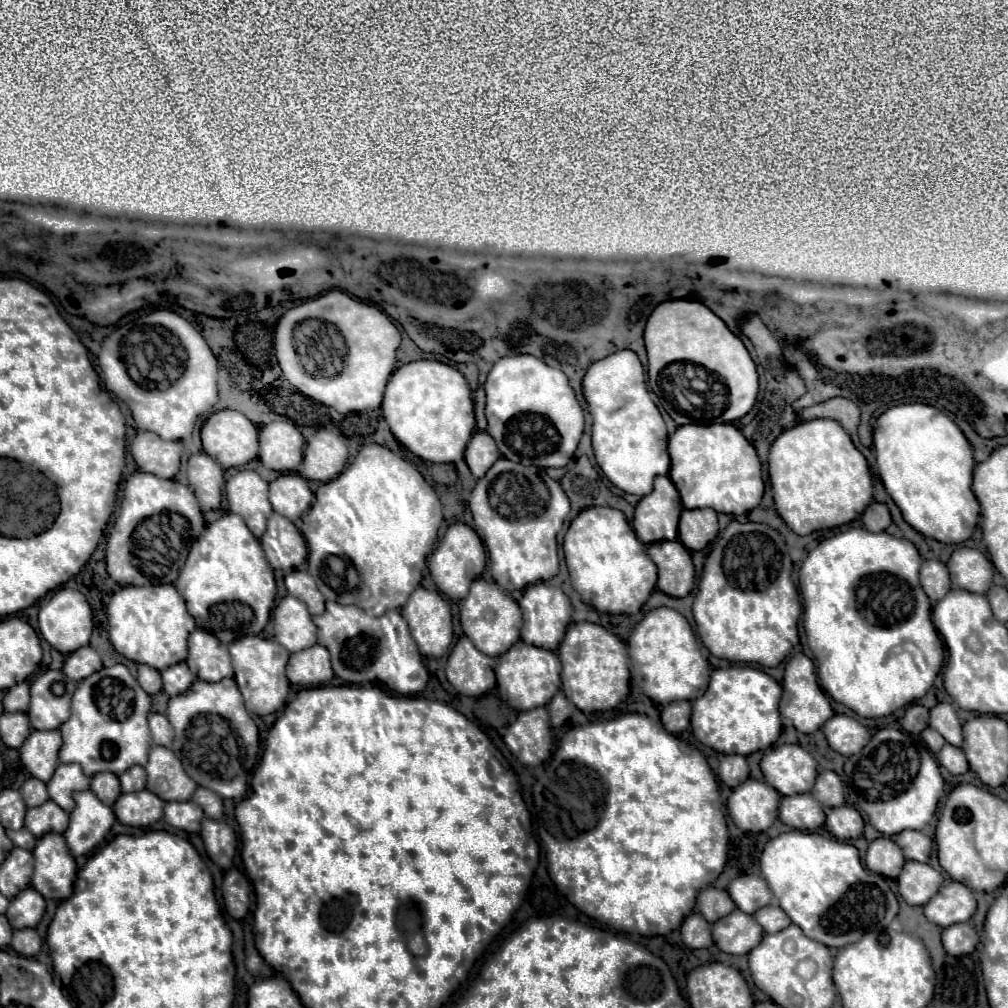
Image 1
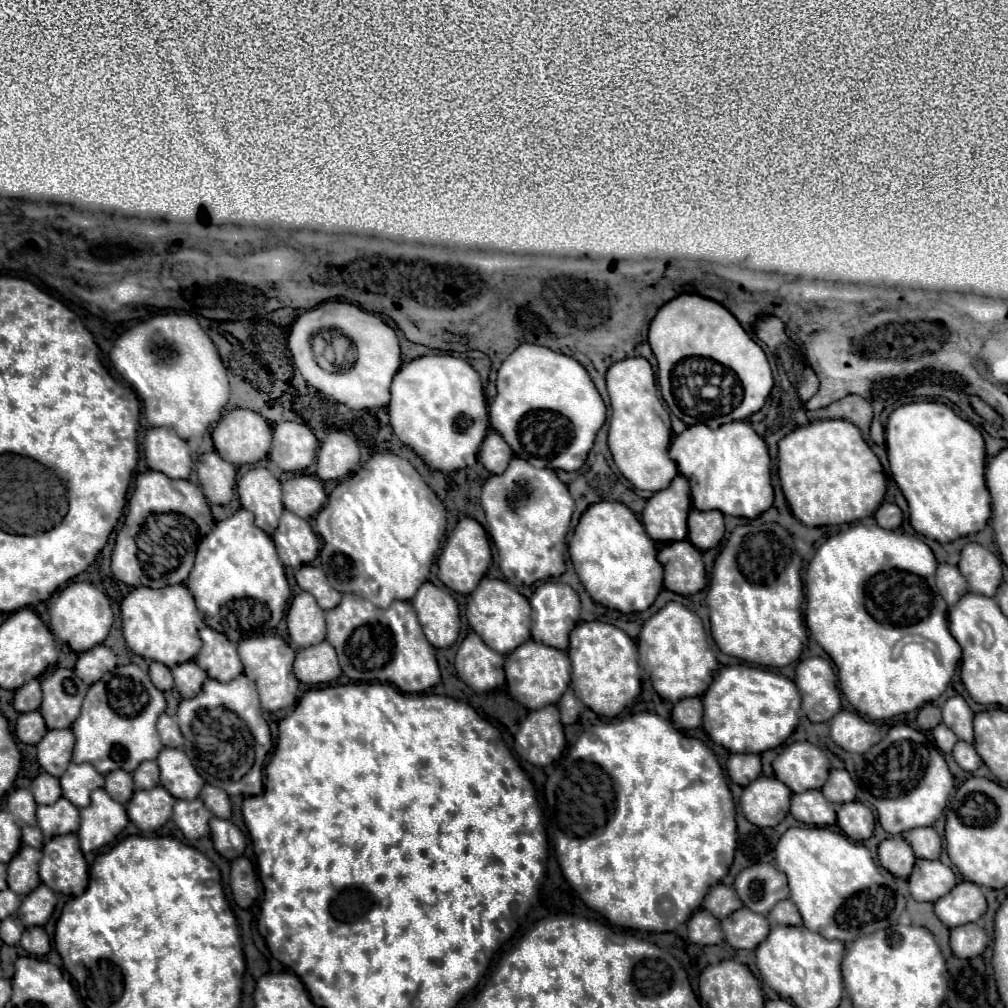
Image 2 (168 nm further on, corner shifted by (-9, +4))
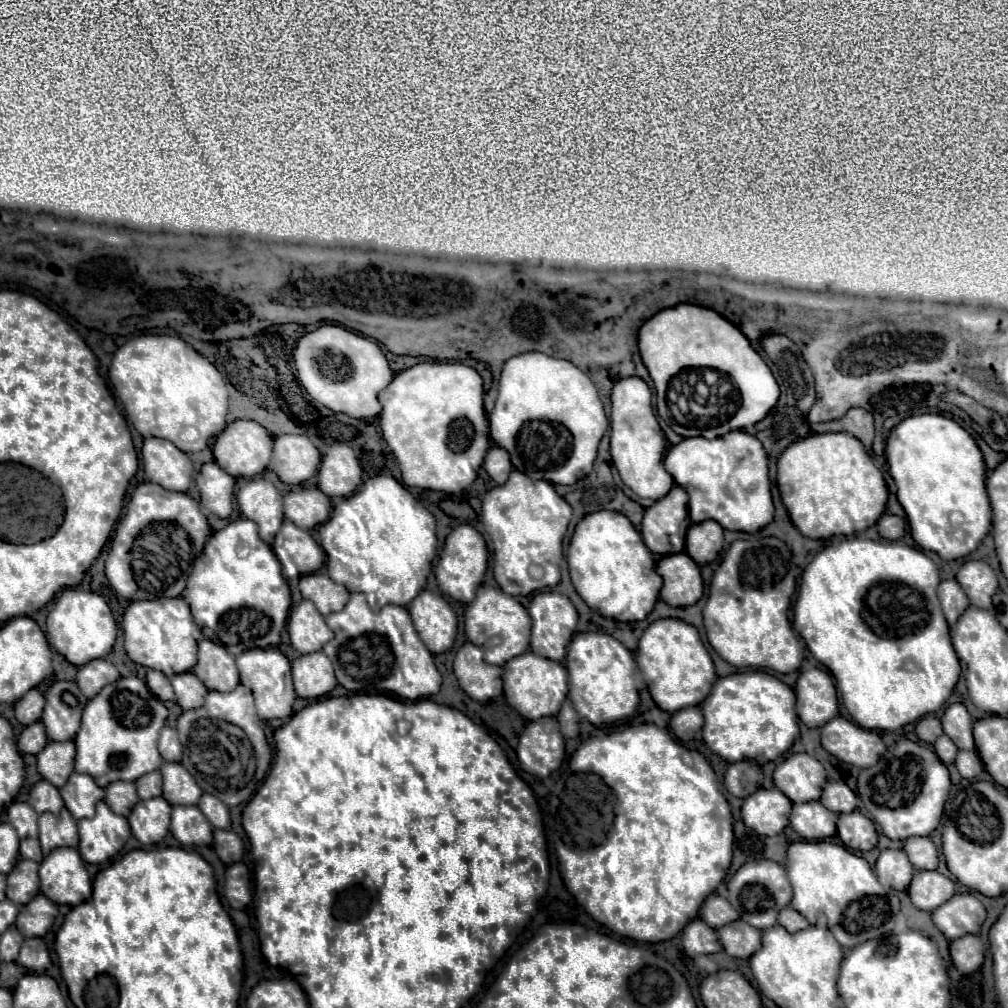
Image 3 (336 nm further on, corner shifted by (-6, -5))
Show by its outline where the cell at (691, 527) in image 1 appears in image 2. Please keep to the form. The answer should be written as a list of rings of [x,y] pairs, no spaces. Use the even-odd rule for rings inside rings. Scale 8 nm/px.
[[[692,509],[688,515],[688,539],[696,549],[706,551],[716,547],[724,537],[724,513]]]

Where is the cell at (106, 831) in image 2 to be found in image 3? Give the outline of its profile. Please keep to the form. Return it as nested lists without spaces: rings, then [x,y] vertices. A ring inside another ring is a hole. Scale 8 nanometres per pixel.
[[[97,802],[95,816],[79,820],[77,826],[81,836],[79,854],[89,864],[113,860],[131,836],[129,822],[119,814],[113,814],[105,802]]]

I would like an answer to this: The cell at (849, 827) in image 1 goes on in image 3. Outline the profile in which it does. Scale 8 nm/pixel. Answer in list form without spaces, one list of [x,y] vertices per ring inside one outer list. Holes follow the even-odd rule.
[[[855,810],[853,814],[839,816],[837,834],[845,846],[859,850],[859,852],[873,850],[879,840],[875,824],[867,816],[863,816],[859,810]]]

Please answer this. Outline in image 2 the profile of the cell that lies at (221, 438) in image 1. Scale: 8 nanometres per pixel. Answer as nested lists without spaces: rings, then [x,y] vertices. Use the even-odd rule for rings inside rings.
[[[232,409],[222,415],[222,419],[216,423],[212,429],[212,441],[214,449],[224,457],[224,461],[232,465],[246,465],[246,463],[256,463],[264,459],[270,451],[270,441],[272,441],[272,427],[270,423],[258,415],[256,411],[250,409]]]

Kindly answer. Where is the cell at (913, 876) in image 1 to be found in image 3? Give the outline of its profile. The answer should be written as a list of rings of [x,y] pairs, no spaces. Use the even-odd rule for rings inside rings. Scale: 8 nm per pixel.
[[[917,872],[909,886],[909,898],[915,908],[933,912],[955,894],[955,884],[939,872]]]

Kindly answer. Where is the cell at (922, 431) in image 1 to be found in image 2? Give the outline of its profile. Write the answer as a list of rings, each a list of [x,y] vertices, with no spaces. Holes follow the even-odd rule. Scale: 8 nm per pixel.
[[[920,401],[898,407],[886,425],[890,471],[910,505],[912,527],[940,543],[978,533],[990,519],[990,493],[984,483],[984,439],[948,405]]]

